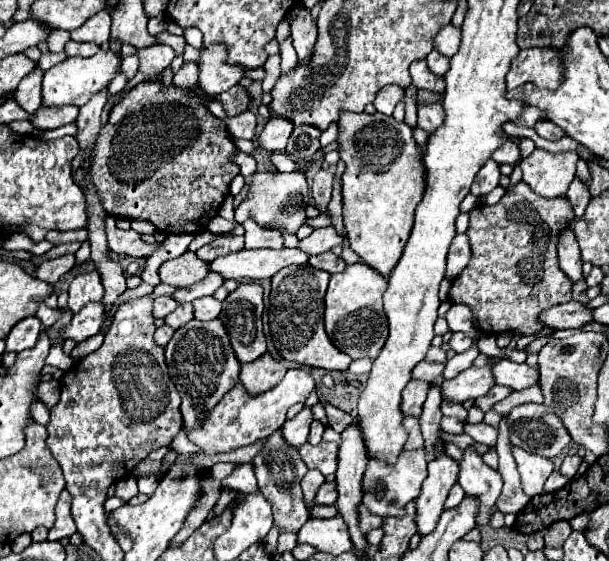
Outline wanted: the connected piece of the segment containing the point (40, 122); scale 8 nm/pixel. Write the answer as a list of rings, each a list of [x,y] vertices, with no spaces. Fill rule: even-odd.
[[[40,106],[38,112],[30,118],[30,124],[36,130],[54,130],[58,126],[74,122],[76,116],[78,116],[78,108],[74,108],[74,106],[62,106],[62,108]]]

